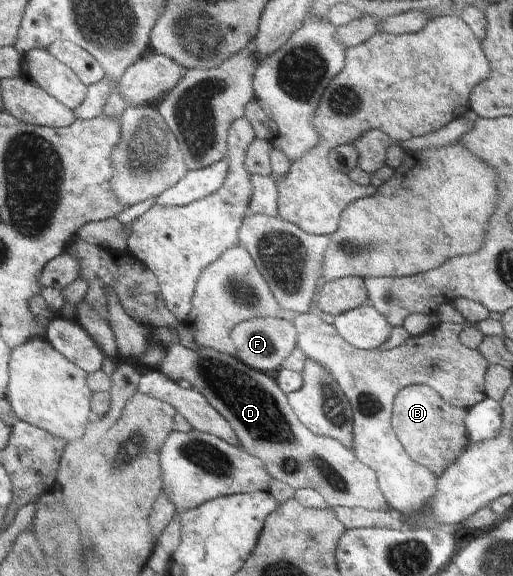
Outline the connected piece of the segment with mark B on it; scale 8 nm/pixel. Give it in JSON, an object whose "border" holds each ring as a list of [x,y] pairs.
{"border":[[[422,384],[403,387],[393,405],[391,424],[398,441],[416,463],[426,466],[439,478],[470,442],[465,428],[467,410],[450,405],[430,386]]]}

